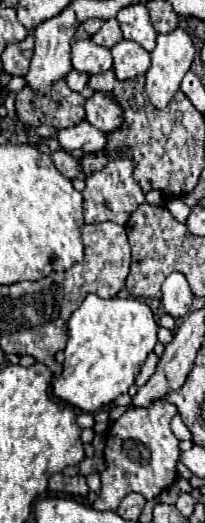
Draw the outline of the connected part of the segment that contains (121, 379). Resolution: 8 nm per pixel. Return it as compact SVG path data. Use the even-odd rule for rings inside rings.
M88 295L66 321L68 341L64 349L62 373L52 383L54 397L78 407L84 413L96 413L118 395L128 393L142 363L154 349L158 323L150 307L134 297L102 299Z

